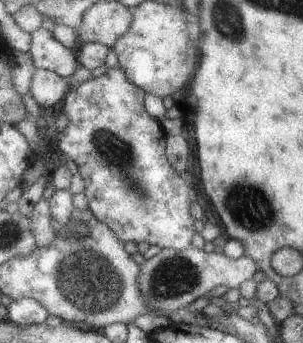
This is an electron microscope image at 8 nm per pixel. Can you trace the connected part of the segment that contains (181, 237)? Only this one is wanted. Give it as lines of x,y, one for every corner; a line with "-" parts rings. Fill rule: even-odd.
119,66
107,69
97,78
87,79
68,90
63,99
63,113
67,126
63,128
57,148
72,160
81,180
83,196
91,214
102,222
122,243
147,242
148,246
161,249
185,250
190,247
193,234
193,218
189,214
189,205
193,201
189,196
189,179
179,176
165,158
163,143
165,135
158,120
153,120
143,108
144,92
133,86

